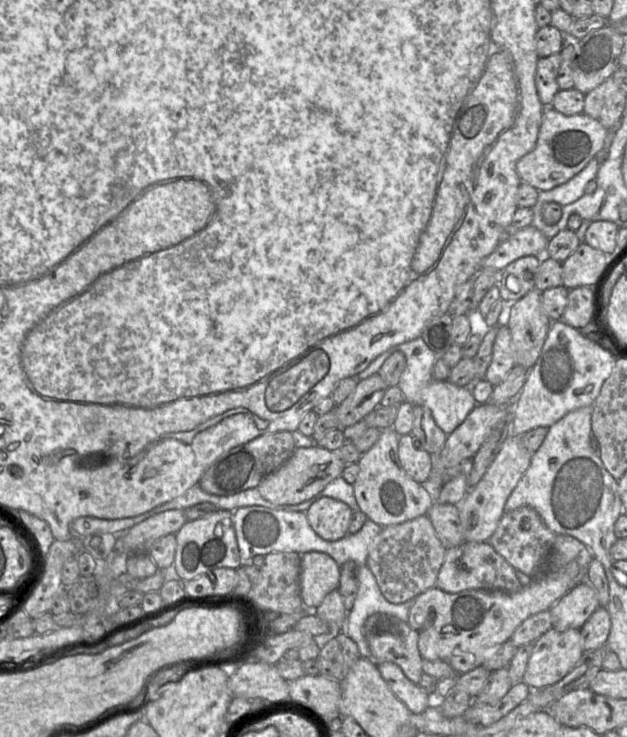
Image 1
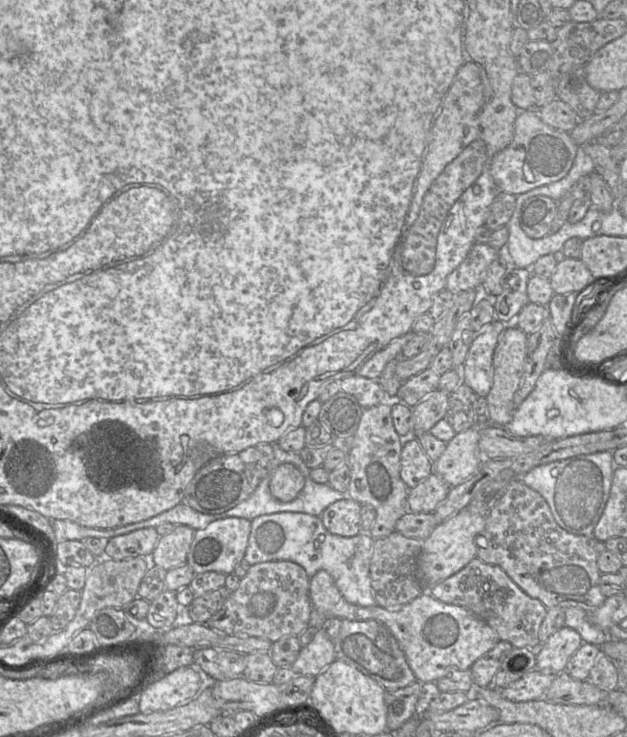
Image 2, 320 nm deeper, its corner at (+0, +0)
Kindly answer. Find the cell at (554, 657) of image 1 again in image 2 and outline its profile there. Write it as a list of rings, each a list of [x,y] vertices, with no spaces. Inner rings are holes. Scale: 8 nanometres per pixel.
[[[533,669],[509,686],[499,689],[501,695],[514,702],[543,698],[556,676]]]

